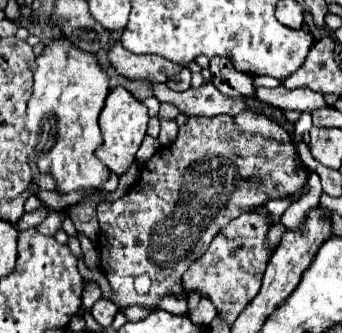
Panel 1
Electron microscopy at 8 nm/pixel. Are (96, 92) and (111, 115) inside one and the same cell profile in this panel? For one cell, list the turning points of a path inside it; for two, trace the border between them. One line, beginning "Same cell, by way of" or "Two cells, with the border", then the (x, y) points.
Two cells, with the border (110, 90), (98, 118), (102, 133), (102, 145), (95, 151), (95, 155), (107, 165), (110, 173)

